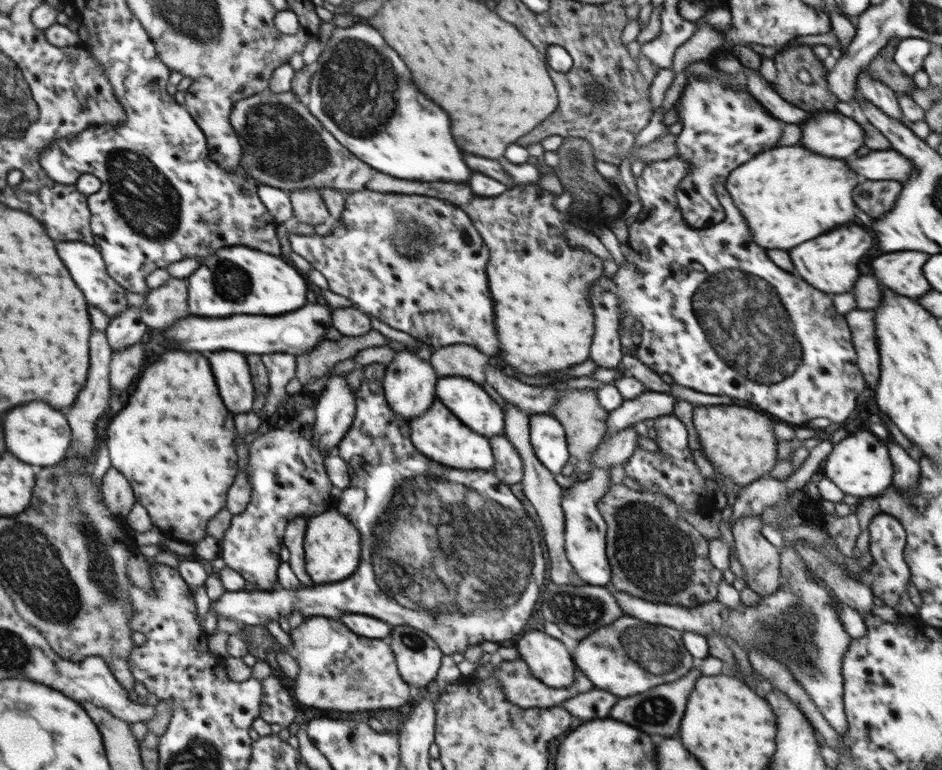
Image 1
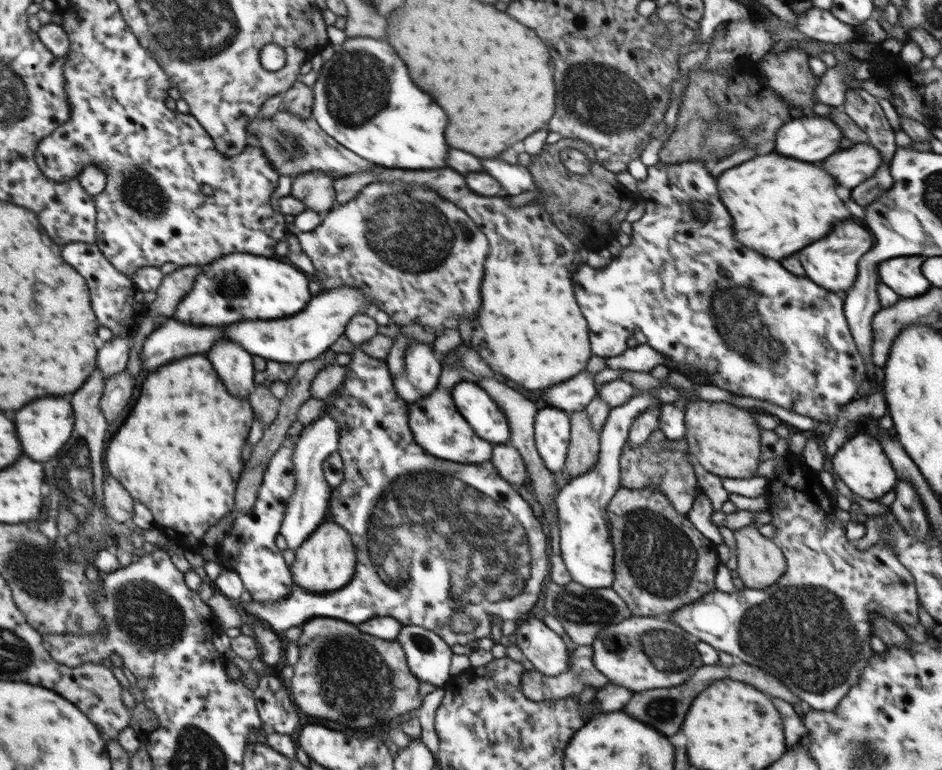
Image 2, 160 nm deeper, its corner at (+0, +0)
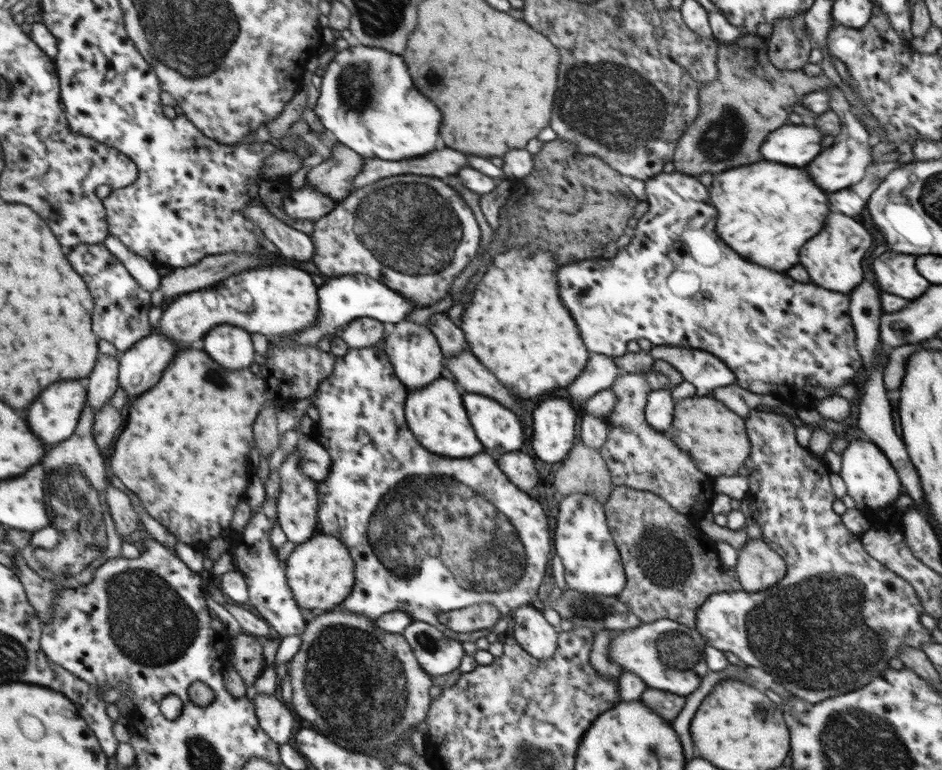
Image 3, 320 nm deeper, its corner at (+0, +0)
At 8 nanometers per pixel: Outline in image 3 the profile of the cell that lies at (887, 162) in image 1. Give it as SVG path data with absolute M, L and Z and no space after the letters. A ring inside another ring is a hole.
M830 85L824 89L830 97L830 108L840 119L841 131L835 136L835 141L830 148L820 152L810 164L808 164L808 174L826 192L842 190L848 188L864 178L864 170L873 161L874 156L871 153L872 144L870 143L869 132L865 126L858 120L857 116L851 111L850 103L844 94L844 91L837 85Z

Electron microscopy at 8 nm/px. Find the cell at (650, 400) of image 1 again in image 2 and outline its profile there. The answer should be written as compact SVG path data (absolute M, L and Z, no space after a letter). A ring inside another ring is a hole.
M648 390L632 396L632 399L622 406L611 408L608 419L599 433L598 463L586 474L570 479L555 496L560 527L560 556L571 579L586 588L608 588L613 585L615 552L611 543L607 506L621 487L619 460L634 420L642 412L646 412L646 409L661 404L660 399Z

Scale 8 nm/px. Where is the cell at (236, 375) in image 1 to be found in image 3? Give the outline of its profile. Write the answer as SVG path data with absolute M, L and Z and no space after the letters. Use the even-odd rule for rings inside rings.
M216 325L206 333L204 350L222 366L238 370L254 362L254 348L247 330L232 325Z

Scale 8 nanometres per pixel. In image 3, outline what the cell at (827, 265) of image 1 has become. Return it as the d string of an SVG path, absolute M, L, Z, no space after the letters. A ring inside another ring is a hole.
M830 212L826 218L826 226L810 238L800 250L800 264L810 274L810 280L816 286L820 285L826 290L849 295L862 280L864 280L864 268L862 258L864 252L870 248L872 238L864 226L840 212Z

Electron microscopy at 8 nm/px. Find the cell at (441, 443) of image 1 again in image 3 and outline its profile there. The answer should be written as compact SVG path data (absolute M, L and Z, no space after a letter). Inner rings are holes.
M441 376L426 388L408 392L410 394L406 398L406 423L423 448L450 458L468 458L482 452L482 444L474 436L462 404L462 396L452 379Z

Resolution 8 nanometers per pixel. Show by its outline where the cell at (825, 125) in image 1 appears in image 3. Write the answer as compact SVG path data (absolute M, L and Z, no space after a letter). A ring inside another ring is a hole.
M794 122L794 126L782 126L774 134L766 136L762 144L762 158L788 166L804 166L818 154L821 130Z

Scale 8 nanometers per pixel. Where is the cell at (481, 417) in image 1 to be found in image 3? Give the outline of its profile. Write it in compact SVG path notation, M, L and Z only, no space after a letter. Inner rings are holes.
M478 394L462 396L478 440L498 454L524 451L524 432L516 414L496 400Z

